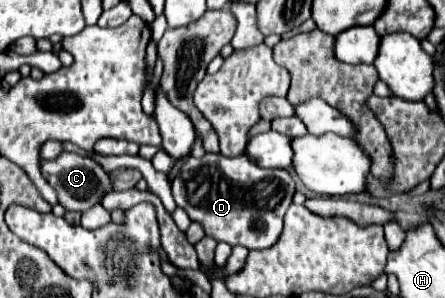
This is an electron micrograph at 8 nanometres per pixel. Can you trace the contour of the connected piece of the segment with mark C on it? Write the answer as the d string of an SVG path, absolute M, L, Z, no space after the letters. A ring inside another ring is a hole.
M63 151L57 159L51 161L41 161L41 173L47 179L47 183L57 191L59 205L63 205L67 211L85 211L99 203L99 199L111 191L111 181L109 175L89 157L77 155L77 153L67 153Z

